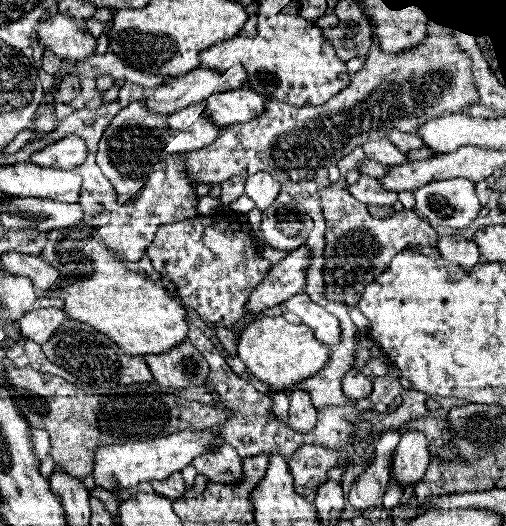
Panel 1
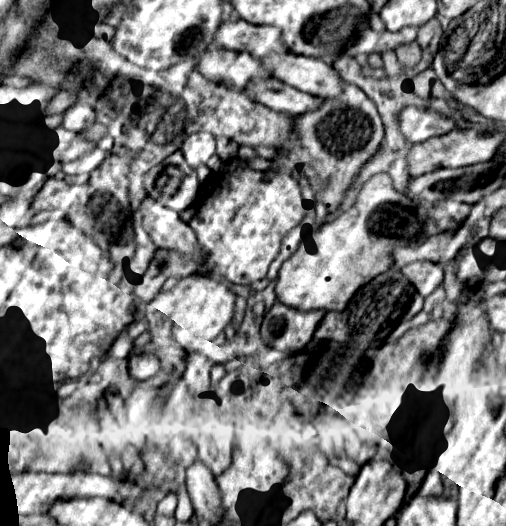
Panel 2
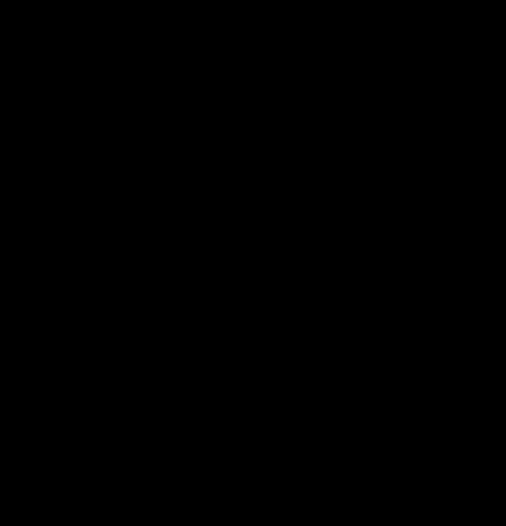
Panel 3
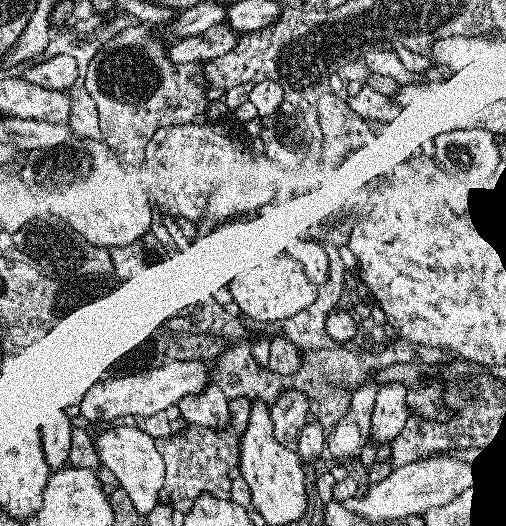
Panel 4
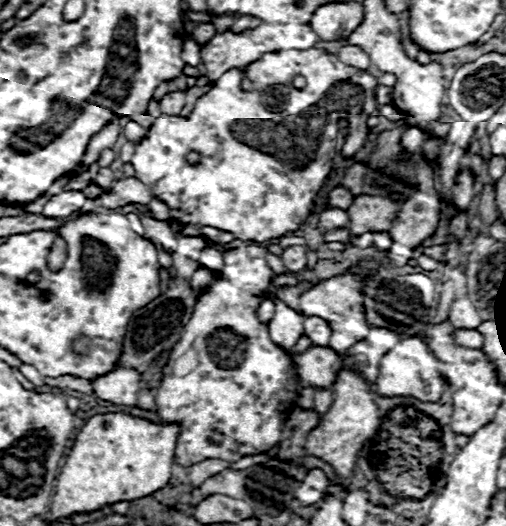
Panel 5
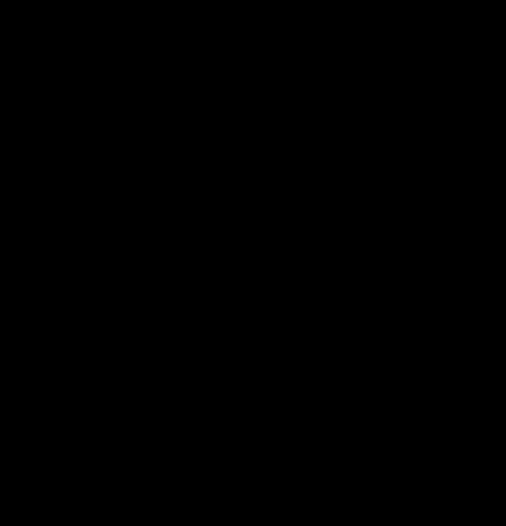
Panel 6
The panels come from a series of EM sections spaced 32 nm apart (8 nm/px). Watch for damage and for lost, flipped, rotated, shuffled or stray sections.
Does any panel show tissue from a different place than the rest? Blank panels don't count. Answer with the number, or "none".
5

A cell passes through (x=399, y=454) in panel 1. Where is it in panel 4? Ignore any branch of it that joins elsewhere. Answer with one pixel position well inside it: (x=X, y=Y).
(x=390, y=413)

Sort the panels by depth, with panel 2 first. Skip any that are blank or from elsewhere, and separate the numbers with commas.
2, 1, 4

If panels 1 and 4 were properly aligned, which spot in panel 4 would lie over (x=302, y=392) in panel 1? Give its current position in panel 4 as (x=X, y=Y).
(x=283, y=327)

